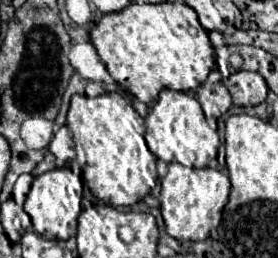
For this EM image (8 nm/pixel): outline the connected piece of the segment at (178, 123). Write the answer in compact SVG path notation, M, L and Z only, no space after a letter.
M161 90L157 102L151 106L149 116L145 118L145 142L157 158L193 168L205 168L209 160L217 156L217 148L221 144L217 132L205 122L205 114L201 114L197 98L193 94L173 90Z

